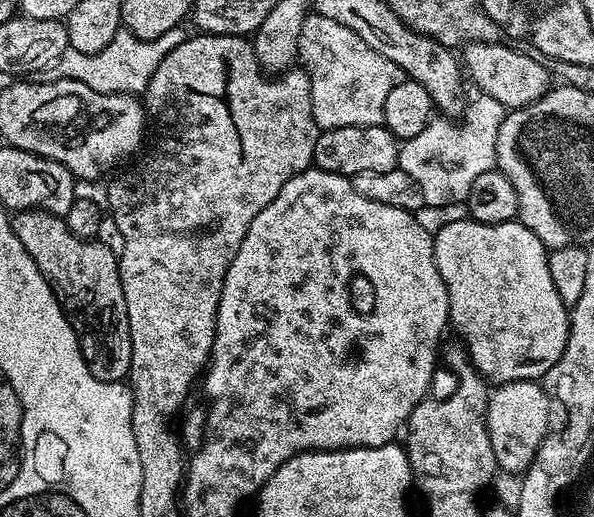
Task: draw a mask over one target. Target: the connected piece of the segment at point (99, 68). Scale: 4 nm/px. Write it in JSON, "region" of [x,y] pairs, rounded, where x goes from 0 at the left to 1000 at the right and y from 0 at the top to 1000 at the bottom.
{"region":[[[298,52],[279,60],[279,68],[266,68],[266,75],[251,79],[232,75],[224,64],[204,60],[192,68],[184,87],[172,91],[172,99],[163,103],[146,103],[116,91],[111,99],[104,99],[104,106],[93,122],[93,147],[103,157],[145,161],[145,168],[167,180],[241,182],[249,170],[253,153],[266,137],[266,126],[311,79],[313,64],[306,58],[308,54]]]}

